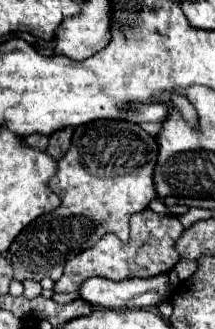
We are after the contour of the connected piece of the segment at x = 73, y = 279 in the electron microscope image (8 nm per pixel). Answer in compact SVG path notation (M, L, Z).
M152 209L140 211L140 213L132 215L132 219L130 219L130 239L126 243L118 241L118 237L114 237L114 233L104 235L94 247L78 253L76 257L72 257L66 263L64 275L60 281L56 281L54 291L72 293L80 287L82 281L86 281L90 277L104 277L104 279L112 279L112 281L122 281L122 279L154 277L154 275L166 273L180 261L176 243L182 233L184 233L184 227L178 221L178 217L158 215Z

